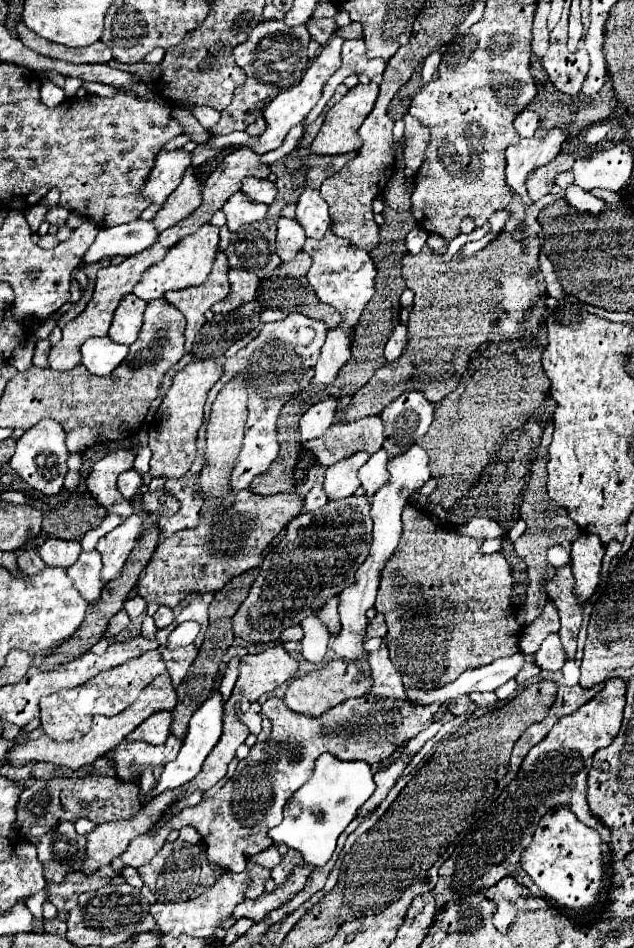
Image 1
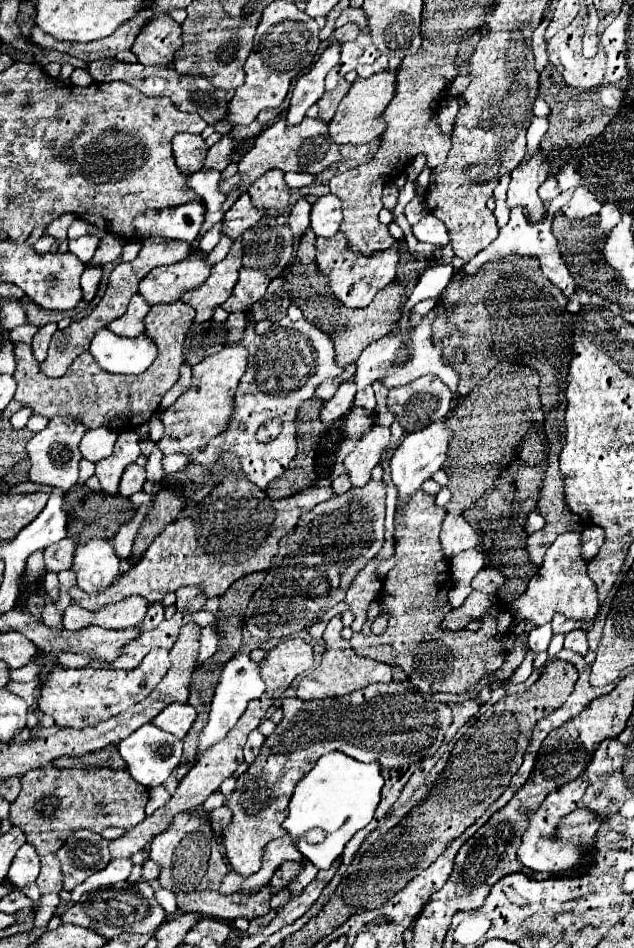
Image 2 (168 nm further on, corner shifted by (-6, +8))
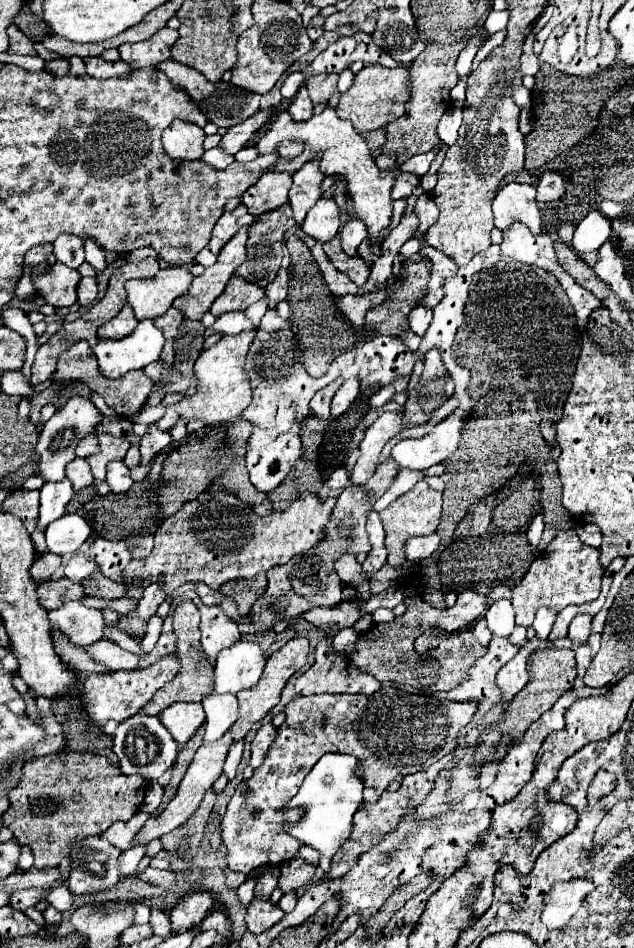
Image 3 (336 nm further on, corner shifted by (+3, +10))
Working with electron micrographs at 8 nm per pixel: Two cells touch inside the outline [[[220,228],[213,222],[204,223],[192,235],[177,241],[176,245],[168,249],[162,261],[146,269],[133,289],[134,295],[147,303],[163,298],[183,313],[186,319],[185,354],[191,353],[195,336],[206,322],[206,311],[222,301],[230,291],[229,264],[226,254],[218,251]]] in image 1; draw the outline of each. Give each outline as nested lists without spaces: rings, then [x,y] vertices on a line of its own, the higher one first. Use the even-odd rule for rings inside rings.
[[[213,222],[204,223],[192,235],[183,237],[176,245],[168,249],[164,259],[146,269],[140,281],[134,286],[134,295],[150,303],[156,299],[164,298],[164,294],[180,289],[201,285],[208,278],[212,270],[213,261],[216,258],[220,242],[220,228]]]
[[[223,251],[217,253],[208,278],[201,285],[180,289],[164,294],[172,306],[179,309],[186,319],[185,354],[190,354],[195,336],[206,322],[206,311],[222,301],[230,291],[229,264]]]

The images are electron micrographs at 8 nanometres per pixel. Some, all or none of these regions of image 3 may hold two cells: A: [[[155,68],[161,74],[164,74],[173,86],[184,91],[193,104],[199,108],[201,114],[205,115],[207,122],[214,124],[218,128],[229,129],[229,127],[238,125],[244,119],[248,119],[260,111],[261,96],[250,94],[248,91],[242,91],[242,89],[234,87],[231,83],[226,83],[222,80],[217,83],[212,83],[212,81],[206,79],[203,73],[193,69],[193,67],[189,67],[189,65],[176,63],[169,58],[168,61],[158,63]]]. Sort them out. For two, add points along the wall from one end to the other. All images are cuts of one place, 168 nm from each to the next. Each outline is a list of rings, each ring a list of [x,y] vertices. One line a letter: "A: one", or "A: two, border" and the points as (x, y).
A: one

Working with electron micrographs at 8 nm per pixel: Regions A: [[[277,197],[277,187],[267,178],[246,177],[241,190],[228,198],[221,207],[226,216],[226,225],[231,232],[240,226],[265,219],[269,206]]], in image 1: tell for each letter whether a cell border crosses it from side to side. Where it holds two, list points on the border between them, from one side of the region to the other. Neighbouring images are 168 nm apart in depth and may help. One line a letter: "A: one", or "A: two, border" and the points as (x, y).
A: two, border (240, 190), (253, 200), (269, 205)

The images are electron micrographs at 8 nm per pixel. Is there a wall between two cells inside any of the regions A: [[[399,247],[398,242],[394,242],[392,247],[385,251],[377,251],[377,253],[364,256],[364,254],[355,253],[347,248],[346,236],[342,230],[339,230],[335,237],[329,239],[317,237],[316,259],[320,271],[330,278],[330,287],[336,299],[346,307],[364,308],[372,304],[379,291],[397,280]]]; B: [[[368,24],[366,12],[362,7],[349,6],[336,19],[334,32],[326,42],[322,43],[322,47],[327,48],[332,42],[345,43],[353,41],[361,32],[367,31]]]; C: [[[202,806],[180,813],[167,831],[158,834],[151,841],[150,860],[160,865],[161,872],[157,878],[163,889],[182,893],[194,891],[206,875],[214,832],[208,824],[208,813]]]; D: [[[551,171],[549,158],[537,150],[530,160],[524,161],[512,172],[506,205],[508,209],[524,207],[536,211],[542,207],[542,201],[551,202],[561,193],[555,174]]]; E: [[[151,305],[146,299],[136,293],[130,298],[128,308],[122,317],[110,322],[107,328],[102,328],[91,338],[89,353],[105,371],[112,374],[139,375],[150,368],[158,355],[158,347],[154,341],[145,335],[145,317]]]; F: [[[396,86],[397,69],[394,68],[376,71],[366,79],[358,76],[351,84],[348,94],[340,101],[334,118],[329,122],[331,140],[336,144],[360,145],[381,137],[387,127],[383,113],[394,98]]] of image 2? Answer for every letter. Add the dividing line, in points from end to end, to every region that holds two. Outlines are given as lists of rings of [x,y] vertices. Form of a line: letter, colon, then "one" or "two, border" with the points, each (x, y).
A: one
B: two, border (335, 28), (348, 22), (353, 22), (361, 31)
C: one
D: two, border (549, 174), (537, 188), (538, 196), (542, 200)
E: two, border (107, 328), (116, 334), (129, 337), (144, 334)
F: one

